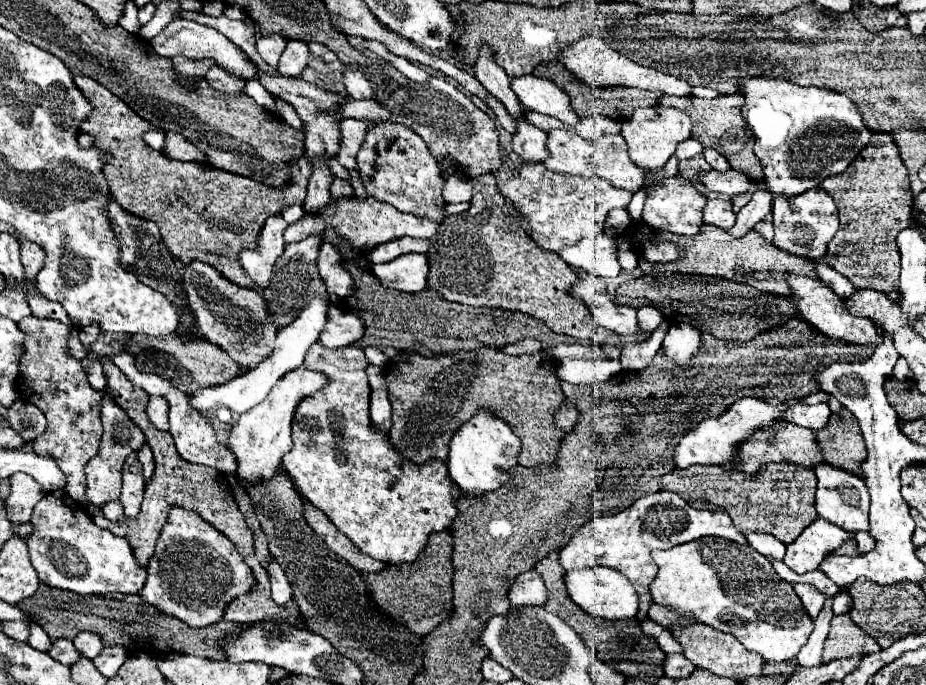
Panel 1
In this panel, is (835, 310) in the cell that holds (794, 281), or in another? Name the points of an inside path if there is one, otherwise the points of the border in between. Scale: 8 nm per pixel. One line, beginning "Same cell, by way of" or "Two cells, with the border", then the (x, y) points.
Same cell, by way of (814, 296)

